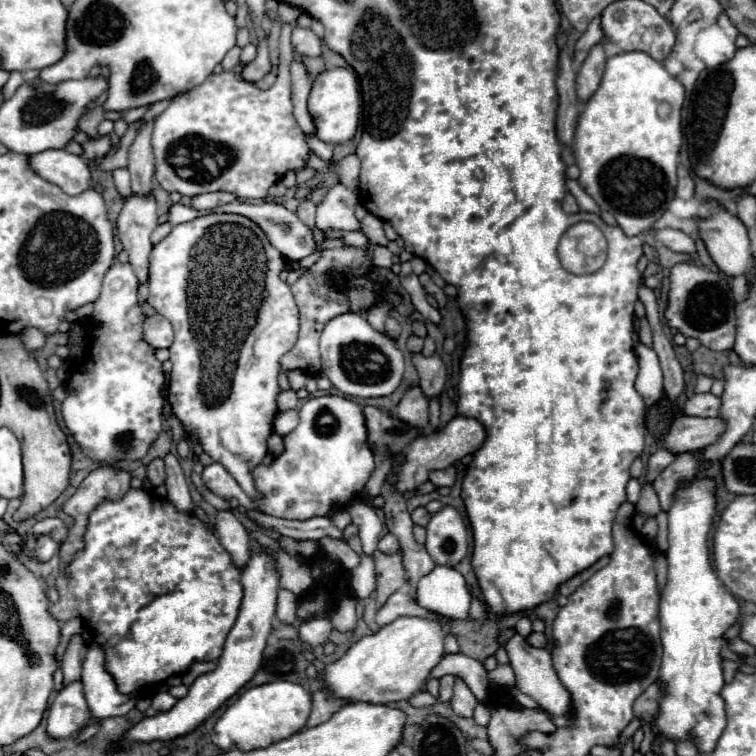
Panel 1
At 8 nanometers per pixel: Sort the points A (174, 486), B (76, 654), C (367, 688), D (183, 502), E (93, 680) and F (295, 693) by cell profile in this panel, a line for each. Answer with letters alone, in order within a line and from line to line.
A D
B
C
E
F

